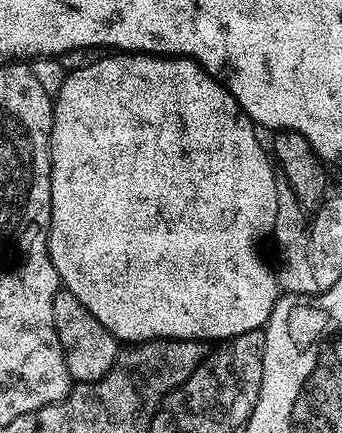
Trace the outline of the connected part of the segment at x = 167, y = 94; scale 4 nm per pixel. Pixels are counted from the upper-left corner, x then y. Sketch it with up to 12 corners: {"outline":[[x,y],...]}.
{"outline":[[193,59],[52,109],[52,260],[121,344],[278,298],[278,171]]}

